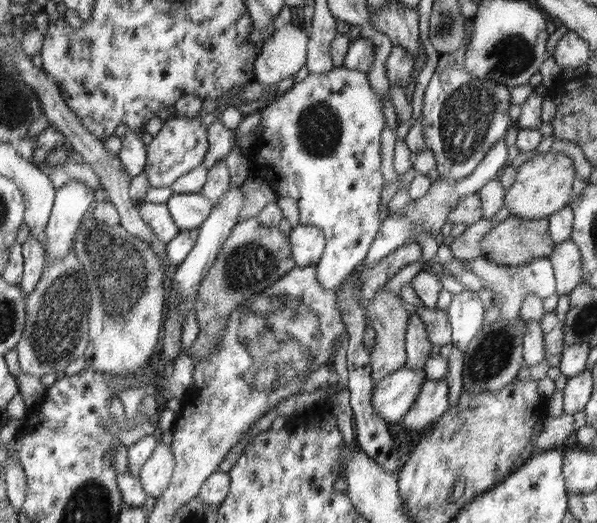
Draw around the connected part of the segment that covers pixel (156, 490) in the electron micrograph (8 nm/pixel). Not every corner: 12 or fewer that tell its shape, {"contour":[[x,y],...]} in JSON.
{"contour":[[168,440],[158,442],[138,475],[158,498],[174,472]]}

